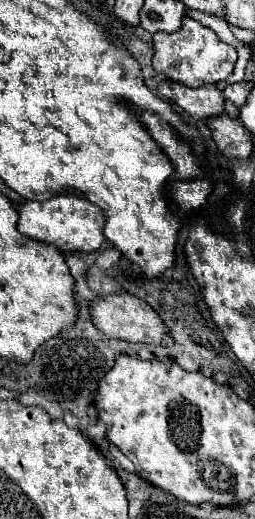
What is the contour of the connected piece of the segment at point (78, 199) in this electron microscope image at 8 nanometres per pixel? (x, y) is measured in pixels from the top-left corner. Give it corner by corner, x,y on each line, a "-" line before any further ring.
69,190
45,202
25,202
19,210
17,228
21,234
29,236
31,240
55,244
63,254
71,254
71,252
99,250
99,246
105,240
103,224
105,224
103,212
95,204
87,204
87,200
81,194

